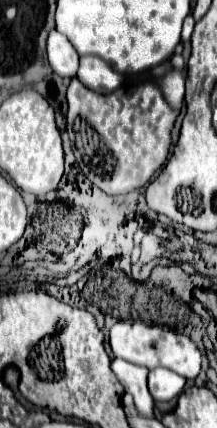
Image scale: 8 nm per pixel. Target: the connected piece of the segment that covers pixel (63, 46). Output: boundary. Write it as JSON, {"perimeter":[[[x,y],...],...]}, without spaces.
{"perimeter":[[[55,29],[49,33],[49,39],[47,39],[47,55],[57,75],[75,77],[79,69],[79,55],[71,45],[71,41],[67,41],[67,37]]]}

